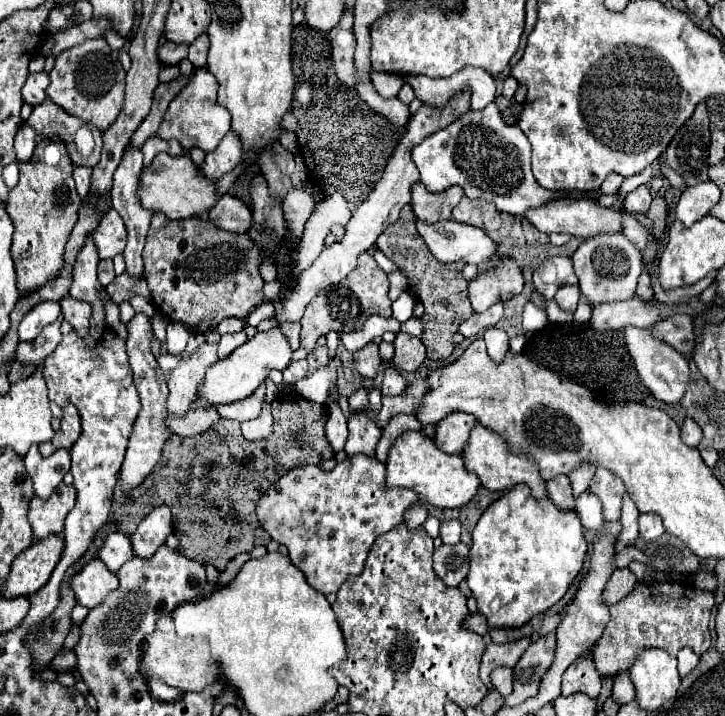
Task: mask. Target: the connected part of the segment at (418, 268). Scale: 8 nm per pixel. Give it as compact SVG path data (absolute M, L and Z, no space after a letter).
M407 204L401 210L401 216L397 222L387 226L387 230L377 238L375 246L407 276L407 290L423 304L425 312L421 316L423 322L423 338L421 342L425 344L427 358L429 360L445 360L451 356L455 344L453 344L453 334L459 330L461 322L467 320L473 310L471 304L467 302L467 280L463 278L463 266L465 262L439 262L427 246L423 246L423 238L419 238L415 230L415 216L411 206Z

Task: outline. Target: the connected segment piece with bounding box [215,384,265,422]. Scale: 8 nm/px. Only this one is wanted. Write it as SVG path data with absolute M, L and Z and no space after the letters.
M261 384L251 396L239 400L239 402L231 402L231 404L219 404L215 406L219 416L229 418L229 420L237 420L237 422L245 422L245 420L253 420L259 416L261 412L261 404L263 404L263 396L265 396L265 384Z

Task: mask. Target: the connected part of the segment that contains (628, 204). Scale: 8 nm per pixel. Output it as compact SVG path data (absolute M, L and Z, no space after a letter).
M645 184L639 186L637 190L633 190L633 192L625 198L625 202L623 202L623 206L625 206L627 210L633 210L633 212L639 212L639 214L645 214L649 204L651 204L651 192L649 192L649 188L647 188Z

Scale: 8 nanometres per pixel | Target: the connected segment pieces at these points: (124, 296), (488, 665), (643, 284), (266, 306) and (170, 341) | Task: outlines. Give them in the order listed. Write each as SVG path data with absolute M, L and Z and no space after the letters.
M121 274L121 276L117 276L117 278L107 286L107 292L109 292L109 296L113 298L113 302L117 302L117 304L129 300L133 294L137 293L150 302L152 301L145 278L136 279L135 276L131 276L131 274Z
M525 636L517 642L507 642L507 644L489 644L487 652L481 662L481 680L487 688L491 688L489 674L495 666L515 666L515 662L521 658L523 650L531 644L531 636Z
M647 272L641 274L641 278L638 279L637 296L641 296L644 300L652 300L654 291L651 288L650 276Z
M265 300L263 304L259 304L259 306L255 306L255 308L251 310L251 314L247 316L247 324L249 324L249 326L257 326L261 320L267 320L267 318L271 316L271 310L275 310L273 304Z
M169 322L167 326L167 352L169 354L181 354L187 346L187 340L191 336L191 330L183 322Z

